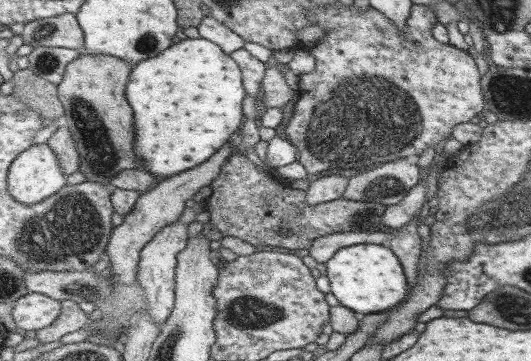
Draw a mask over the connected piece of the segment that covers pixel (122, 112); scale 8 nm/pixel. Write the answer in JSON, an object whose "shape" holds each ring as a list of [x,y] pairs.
{"shape":[[[81,53],[81,55],[72,61],[67,66],[66,76],[64,77],[64,81],[58,86],[58,95],[61,97],[62,102],[66,105],[66,113],[65,117],[67,118],[67,123],[69,129],[74,133],[73,137],[76,139],[76,146],[81,154],[81,165],[80,171],[85,175],[85,178],[92,182],[97,182],[108,187],[111,187],[111,180],[114,177],[118,176],[118,173],[130,171],[130,169],[137,169],[142,165],[139,165],[139,159],[131,153],[131,141],[133,141],[133,117],[131,117],[131,107],[127,105],[127,95],[125,95],[125,89],[127,89],[127,77],[129,77],[129,71],[131,71],[132,67],[130,63],[127,63],[124,59],[115,56],[108,55],[91,55],[87,53]]]}

